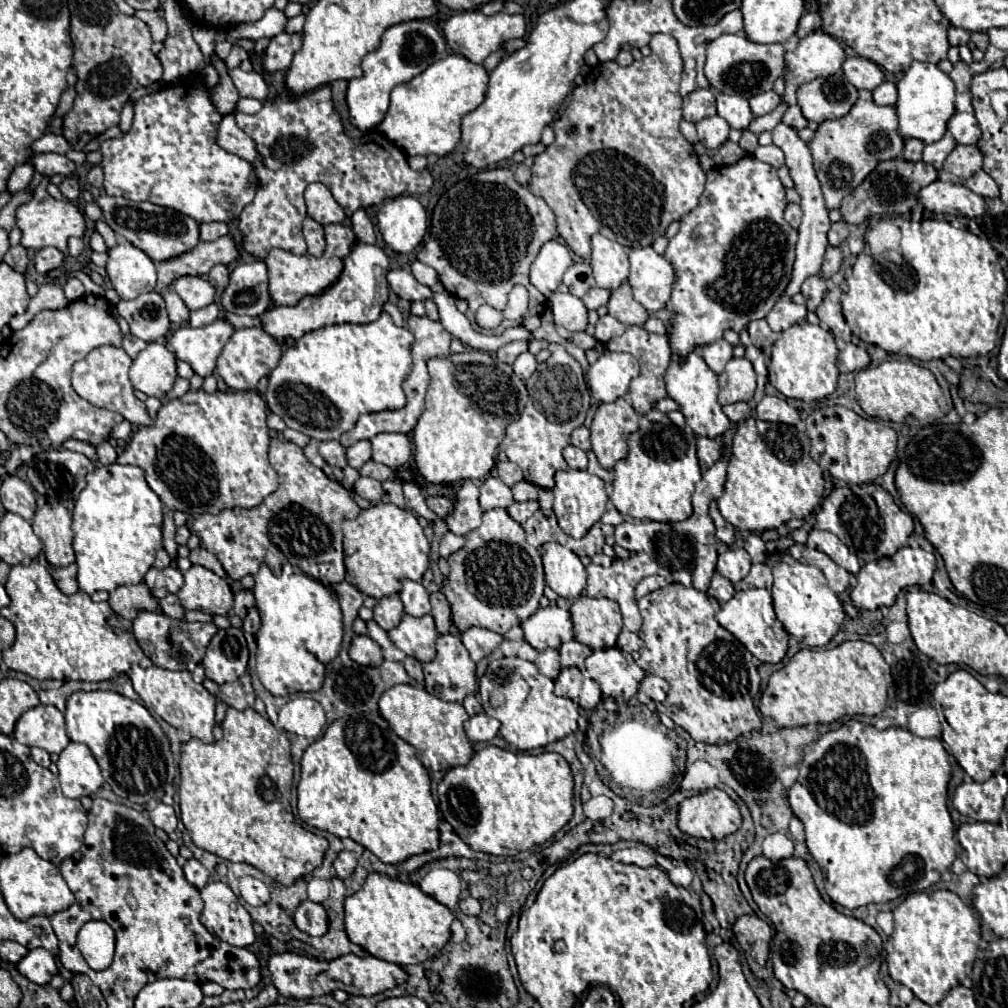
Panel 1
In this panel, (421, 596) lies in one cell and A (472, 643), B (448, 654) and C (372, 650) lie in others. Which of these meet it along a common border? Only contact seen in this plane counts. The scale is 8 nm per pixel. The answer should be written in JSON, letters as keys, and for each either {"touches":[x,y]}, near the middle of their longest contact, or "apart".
{"A":"apart","B":"apart","C":"apart"}

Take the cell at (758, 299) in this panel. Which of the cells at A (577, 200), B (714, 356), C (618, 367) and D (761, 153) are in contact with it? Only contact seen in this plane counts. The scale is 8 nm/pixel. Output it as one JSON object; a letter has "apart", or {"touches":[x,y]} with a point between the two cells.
{"A":{"touches":[699,197]},"B":{"touches":[709,343]},"C":"apart","D":{"touches":[764,162]}}

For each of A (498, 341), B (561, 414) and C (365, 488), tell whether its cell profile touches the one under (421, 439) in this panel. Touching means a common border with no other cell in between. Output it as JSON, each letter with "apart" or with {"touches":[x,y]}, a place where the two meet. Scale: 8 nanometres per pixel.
{"A":{"touches":[480,350]},"B":{"touches":[519,415]},"C":"apart"}

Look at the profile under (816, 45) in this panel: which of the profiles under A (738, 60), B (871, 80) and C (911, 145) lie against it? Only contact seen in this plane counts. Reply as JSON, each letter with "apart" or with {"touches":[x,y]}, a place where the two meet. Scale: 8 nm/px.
{"A":{"touches":[785,64]},"B":{"touches":[843,62]},"C":"apart"}

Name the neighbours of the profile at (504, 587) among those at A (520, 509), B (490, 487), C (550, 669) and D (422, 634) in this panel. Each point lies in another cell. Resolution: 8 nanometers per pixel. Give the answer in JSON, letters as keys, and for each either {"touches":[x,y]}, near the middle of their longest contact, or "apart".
{"A":{"touches":[513,518]},"B":{"touches":[495,508]},"C":"apart","D":"apart"}

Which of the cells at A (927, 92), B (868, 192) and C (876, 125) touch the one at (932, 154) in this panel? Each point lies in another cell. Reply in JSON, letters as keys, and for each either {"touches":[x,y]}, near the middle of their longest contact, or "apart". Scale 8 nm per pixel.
{"A":{"touches":[937,140]},"B":{"touches":[931,165]},"C":"apart"}

